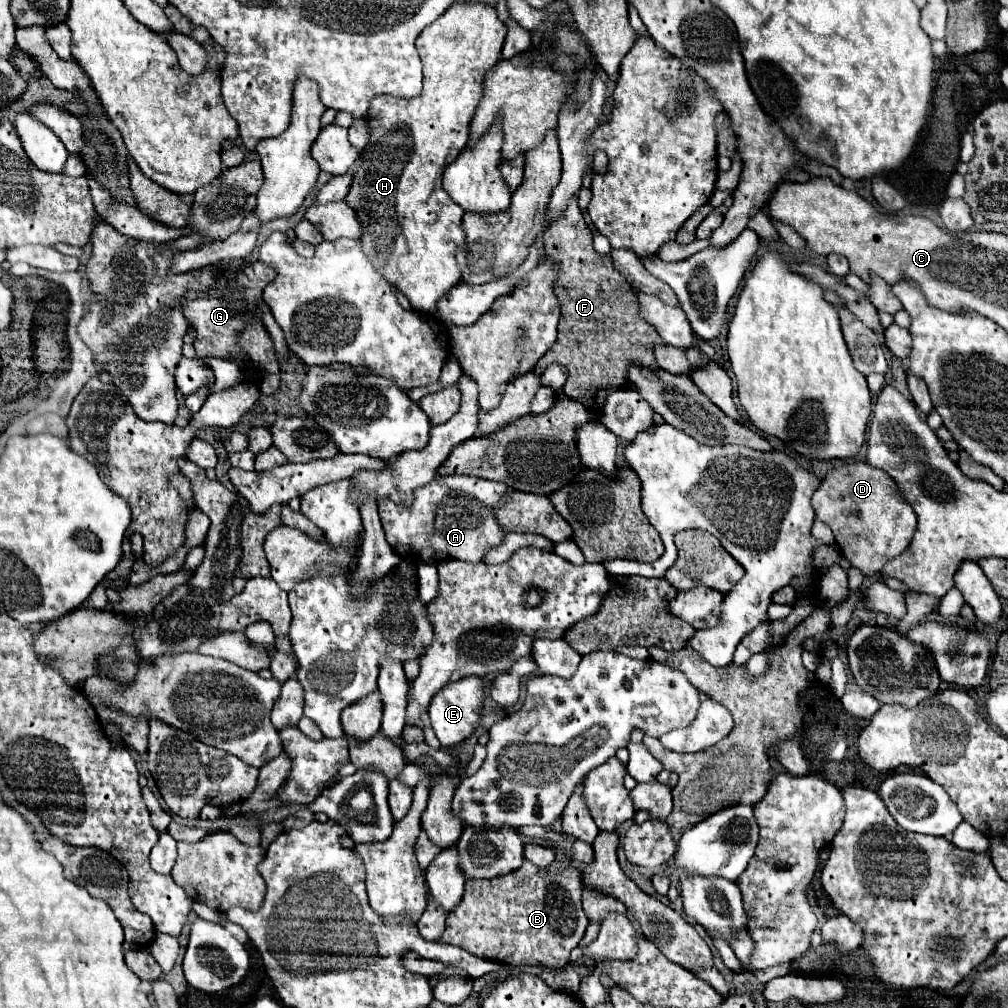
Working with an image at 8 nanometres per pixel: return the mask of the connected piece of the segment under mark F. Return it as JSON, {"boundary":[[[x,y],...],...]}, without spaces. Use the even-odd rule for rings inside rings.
{"boundary":[[[570,202],[566,214],[544,232],[544,254],[558,270],[554,294],[562,304],[562,314],[558,338],[550,352],[540,358],[534,372],[540,376],[550,364],[566,366],[568,380],[562,392],[598,414],[608,394],[626,388],[628,366],[634,362],[634,356],[652,356],[650,350],[664,342],[654,326],[640,316],[636,292],[626,278],[614,270],[612,258],[592,248],[592,234],[582,218],[578,202]]]}

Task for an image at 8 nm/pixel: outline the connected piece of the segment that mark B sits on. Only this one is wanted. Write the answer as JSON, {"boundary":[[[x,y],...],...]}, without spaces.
{"boundary":[[[528,860],[520,870],[492,880],[466,880],[462,902],[446,918],[446,930],[440,942],[460,946],[470,954],[496,960],[508,966],[548,966],[564,968],[570,952],[580,944],[588,918],[582,910],[582,878],[578,868],[566,862],[554,862],[546,868],[532,866]]]}

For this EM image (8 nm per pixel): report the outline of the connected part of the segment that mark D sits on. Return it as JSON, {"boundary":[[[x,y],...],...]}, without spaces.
{"boundary":[[[862,460],[832,468],[814,492],[812,506],[816,518],[832,528],[838,550],[866,576],[880,572],[890,558],[902,554],[916,532],[914,508],[902,498],[898,484],[884,470]]]}

